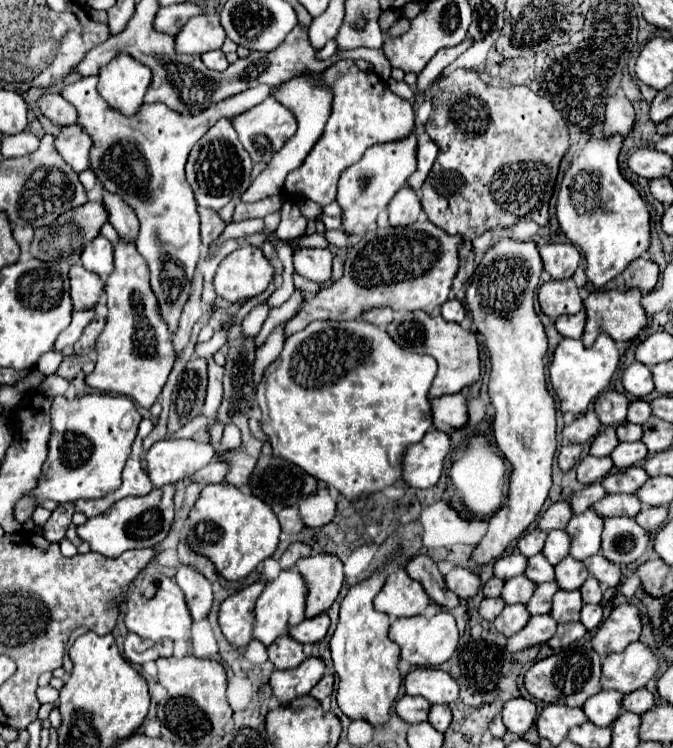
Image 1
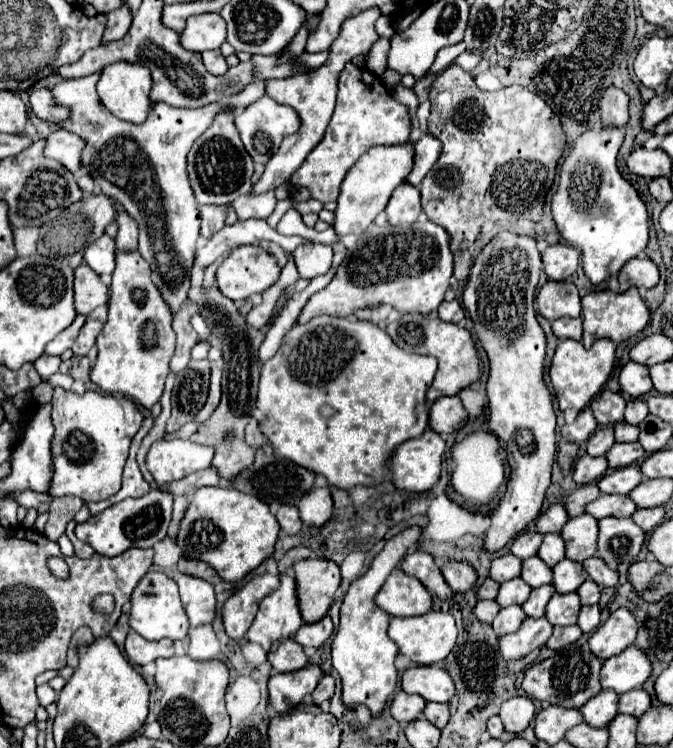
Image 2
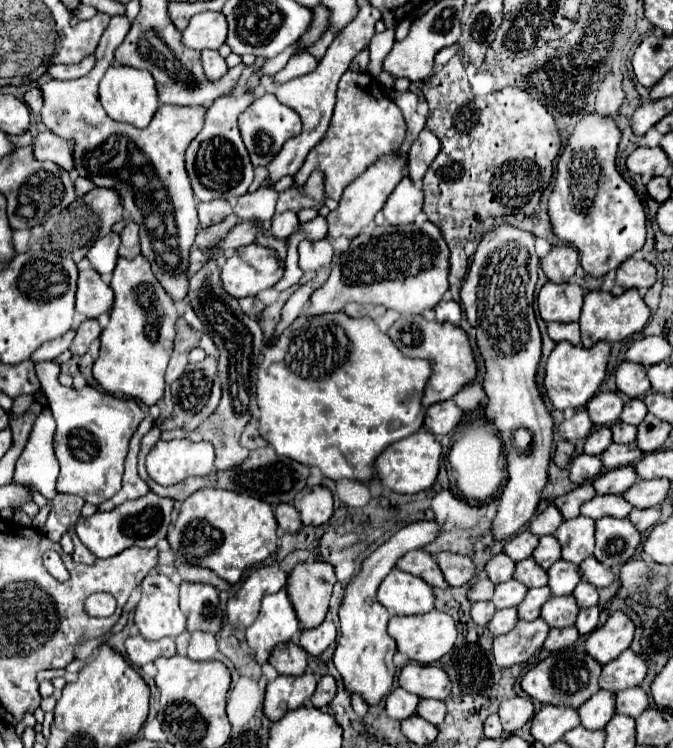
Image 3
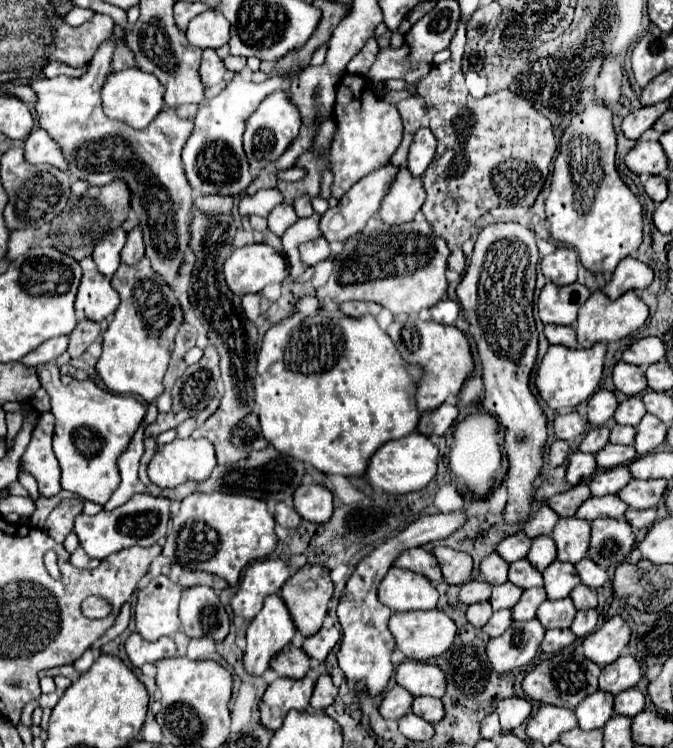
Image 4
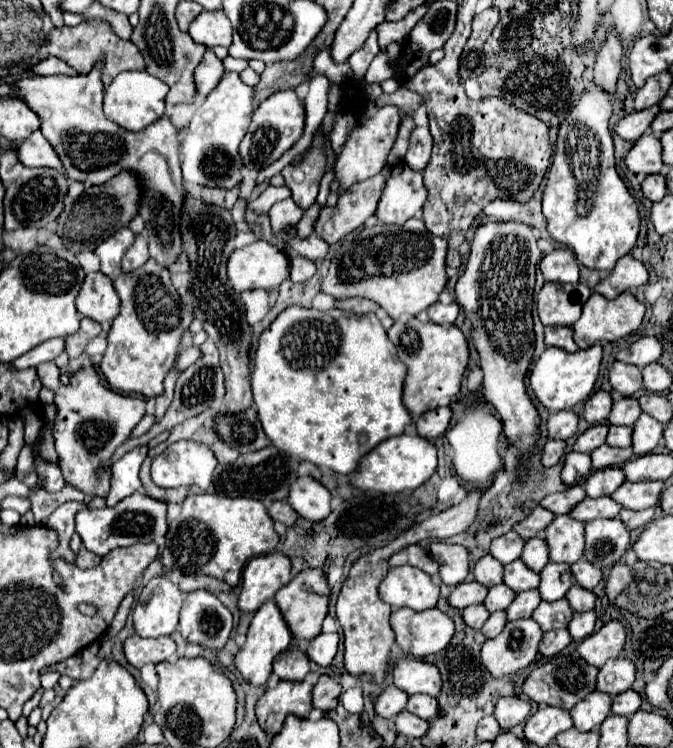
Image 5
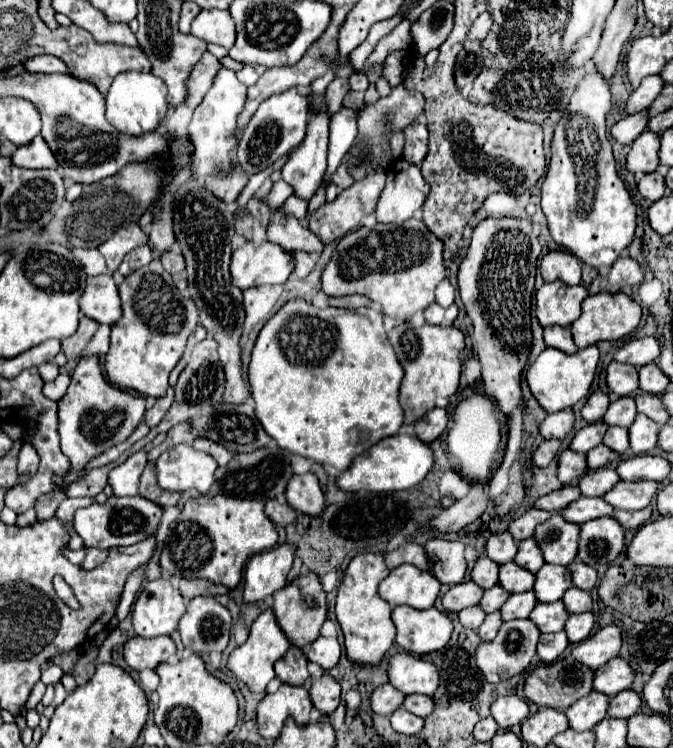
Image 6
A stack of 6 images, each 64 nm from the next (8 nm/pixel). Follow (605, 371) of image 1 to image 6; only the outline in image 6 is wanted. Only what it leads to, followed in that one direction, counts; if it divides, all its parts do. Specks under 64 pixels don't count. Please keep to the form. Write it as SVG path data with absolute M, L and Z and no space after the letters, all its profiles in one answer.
M588 346L584 350L578 350L576 354L564 354L558 352L556 348L546 348L528 368L526 372L526 382L538 400L538 404L550 414L550 412L560 412L564 408L572 408L578 400L588 396L590 384L596 374L596 364L598 364L598 348Z

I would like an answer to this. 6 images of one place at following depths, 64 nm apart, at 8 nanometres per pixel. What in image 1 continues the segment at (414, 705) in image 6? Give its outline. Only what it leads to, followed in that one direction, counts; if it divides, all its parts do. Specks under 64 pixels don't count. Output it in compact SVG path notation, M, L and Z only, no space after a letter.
M432 704L430 706L430 712L428 712L428 722L440 730L440 732L446 732L446 728L450 726L450 720L452 720L452 714L450 714L450 708L446 704Z

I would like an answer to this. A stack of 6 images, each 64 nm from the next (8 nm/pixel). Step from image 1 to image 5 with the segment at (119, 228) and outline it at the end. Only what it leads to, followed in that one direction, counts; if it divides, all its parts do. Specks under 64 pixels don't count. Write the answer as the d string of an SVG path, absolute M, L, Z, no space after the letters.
M140 234L136 236L136 244L132 244L132 248L124 254L122 260L122 272L132 272L136 268L140 268L142 264L146 264L146 260L150 258L148 254L148 244L144 238L140 238Z

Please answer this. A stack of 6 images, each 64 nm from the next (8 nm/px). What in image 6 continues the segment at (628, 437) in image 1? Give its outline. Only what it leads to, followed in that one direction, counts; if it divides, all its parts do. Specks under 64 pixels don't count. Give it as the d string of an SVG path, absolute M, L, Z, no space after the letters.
M612 426L608 428L606 436L604 436L604 444L608 448L612 448L614 452L618 454L626 454L630 450L630 444L628 444L628 430L626 428L620 428L620 426Z

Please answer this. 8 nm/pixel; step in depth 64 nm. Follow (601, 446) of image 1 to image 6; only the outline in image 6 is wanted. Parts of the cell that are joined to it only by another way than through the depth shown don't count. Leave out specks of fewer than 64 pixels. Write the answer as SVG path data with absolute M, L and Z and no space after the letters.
M594 422L594 424L586 424L584 428L580 428L572 442L570 442L570 450L574 452L588 452L592 450L594 446L602 444L602 438L604 438L604 432L606 432L606 424L604 422Z

